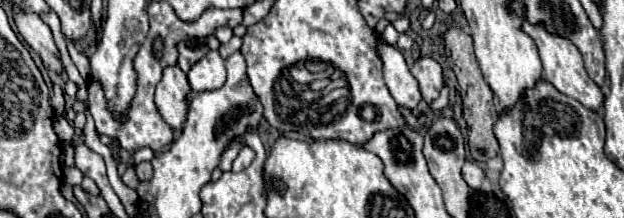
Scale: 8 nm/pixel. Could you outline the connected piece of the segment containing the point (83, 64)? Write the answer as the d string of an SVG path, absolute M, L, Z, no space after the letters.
M65 36L65 42L67 44L67 49L70 54L70 57L77 67L80 75L83 77L86 82L86 87L88 88L90 81L90 64L89 59L81 54L75 47L75 45Z

